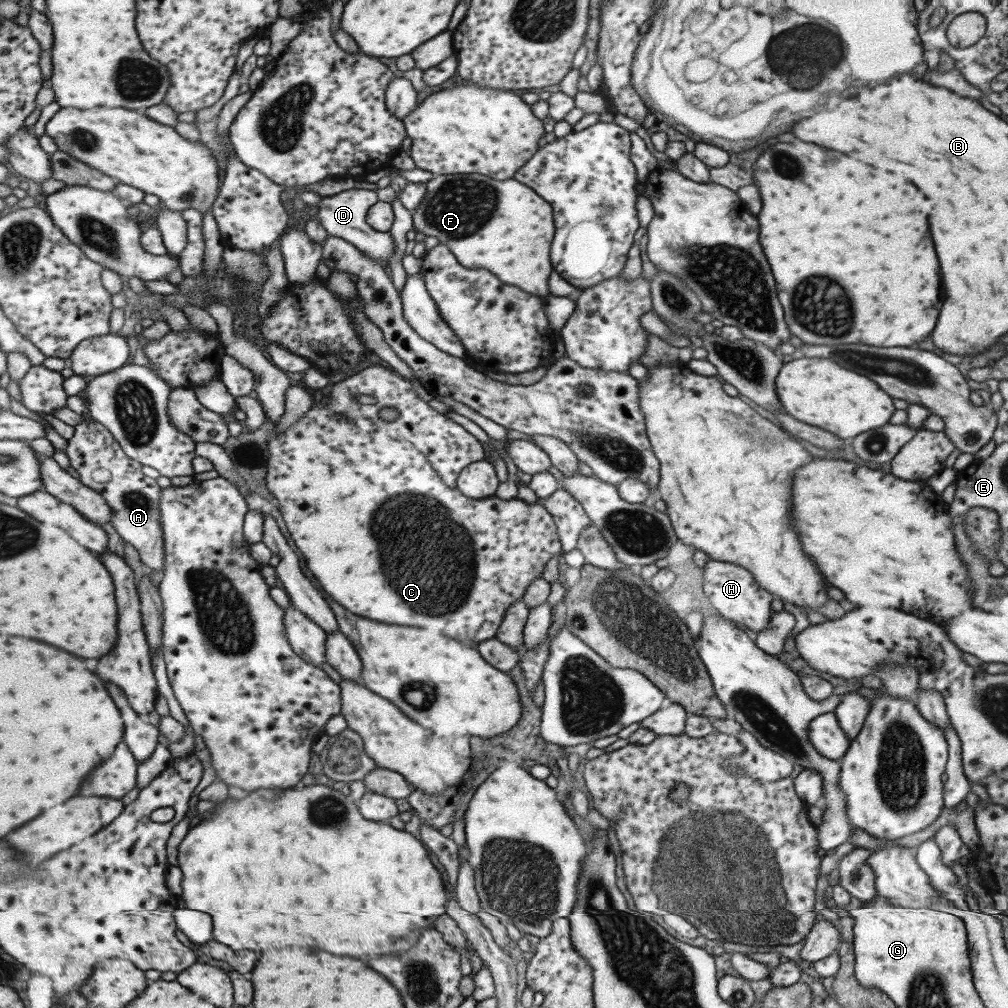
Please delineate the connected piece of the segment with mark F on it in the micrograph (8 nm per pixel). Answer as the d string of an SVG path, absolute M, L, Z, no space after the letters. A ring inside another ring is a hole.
M479 174L434 175L424 185L425 194L411 211L412 230L421 231L423 236L434 236L439 243L447 245L447 249L463 267L475 269L483 266L501 282L516 286L540 299L550 294L547 276L551 274L549 244L553 238L553 218L551 206L543 198L513 178L498 181Z

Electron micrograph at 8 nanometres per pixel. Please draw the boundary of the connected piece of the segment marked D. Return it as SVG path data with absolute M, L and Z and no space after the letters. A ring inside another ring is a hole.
M360 184L355 189L348 189L322 197L315 204L317 206L315 217L317 217L317 221L321 223L323 229L326 230L327 235L339 237L352 244L363 256L367 256L371 260L377 260L378 263L387 263L391 254L393 254L393 248L395 248L391 233L373 230L365 220L367 209L377 201L375 188Z

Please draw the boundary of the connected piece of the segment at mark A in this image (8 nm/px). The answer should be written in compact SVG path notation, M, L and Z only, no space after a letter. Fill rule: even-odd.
M82 419L74 427L64 450L76 478L95 490L111 507L110 523L117 534L137 550L145 566L160 572L163 568L163 533L159 523L160 486L155 479L143 475L142 464L127 457L109 431L93 419Z

